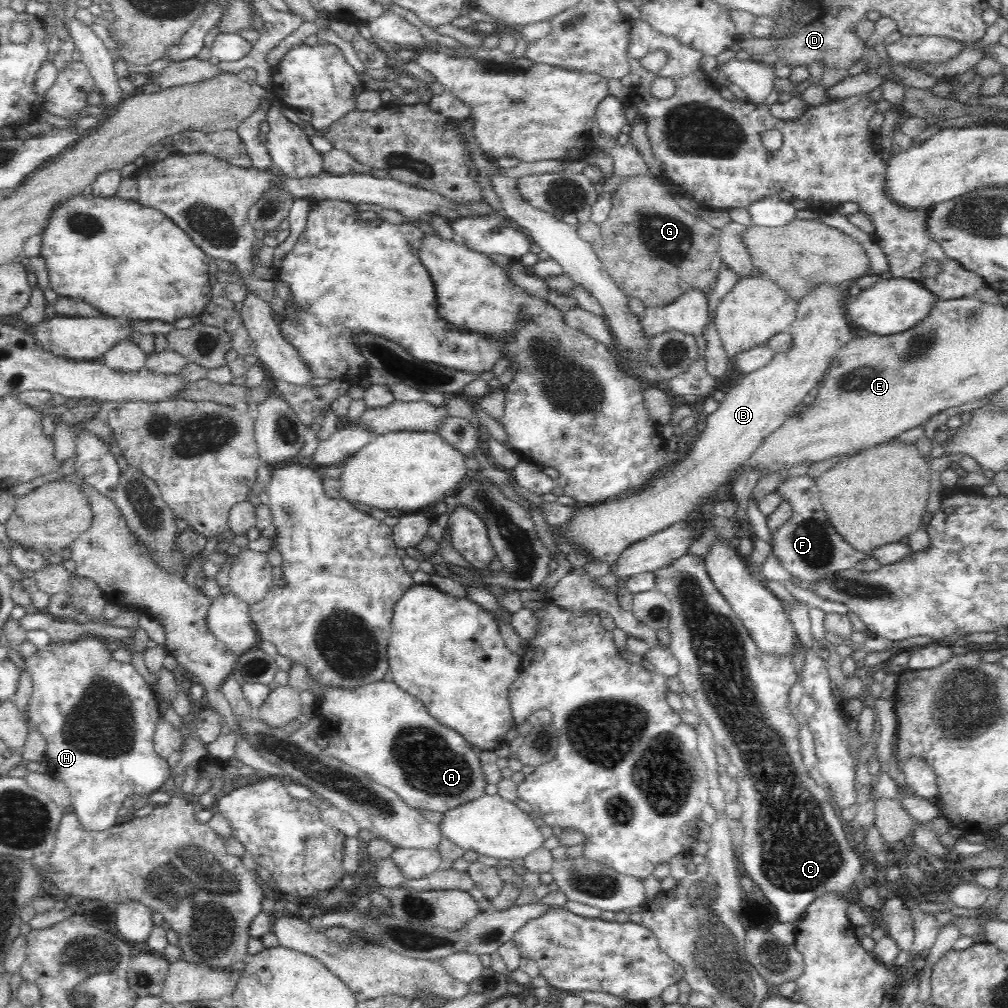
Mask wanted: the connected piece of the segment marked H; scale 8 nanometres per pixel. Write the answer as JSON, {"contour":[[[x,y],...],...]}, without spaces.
{"contour":[[[84,636],[73,643],[38,648],[36,654],[25,660],[25,671],[32,678],[33,693],[29,701],[27,718],[37,724],[46,740],[45,772],[68,787],[72,798],[69,809],[78,817],[84,831],[104,831],[120,821],[118,811],[135,794],[147,798],[158,792],[168,778],[181,781],[185,769],[176,776],[154,748],[153,732],[163,708],[140,673],[130,663],[110,657],[106,642],[100,638]]]}

